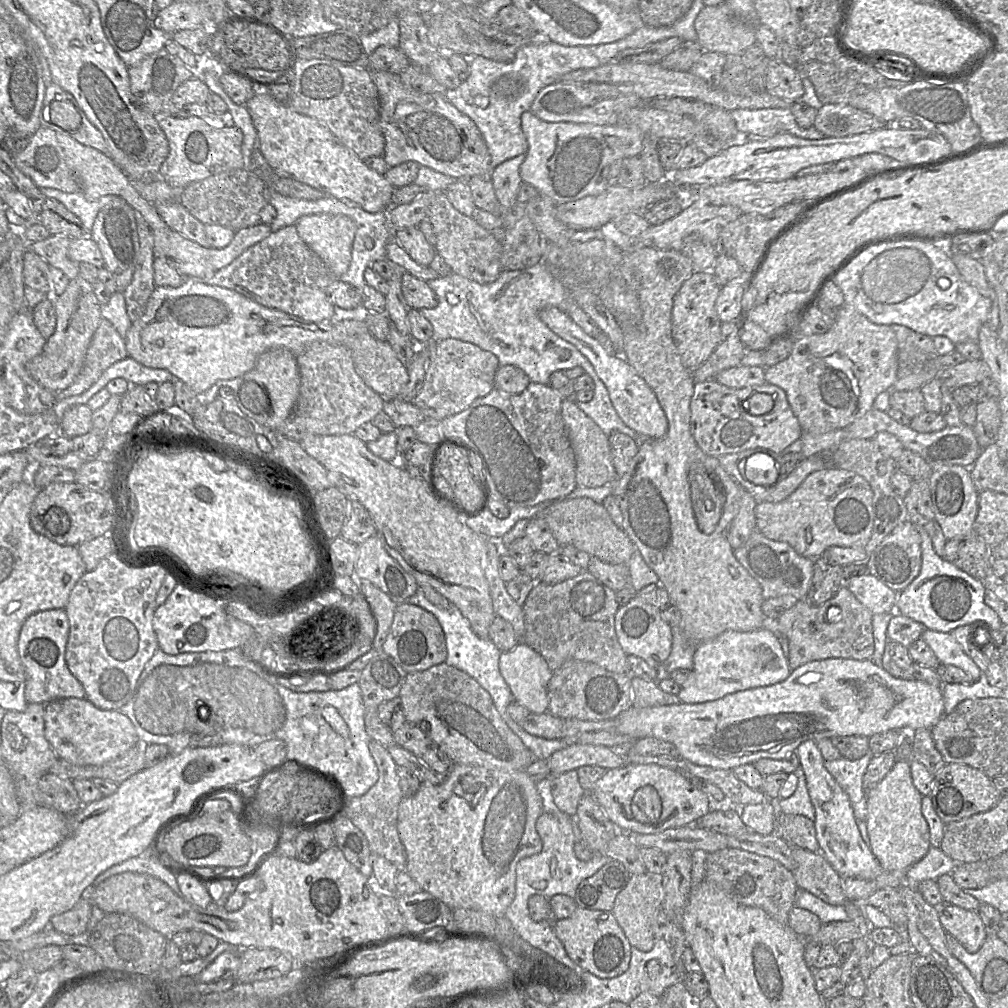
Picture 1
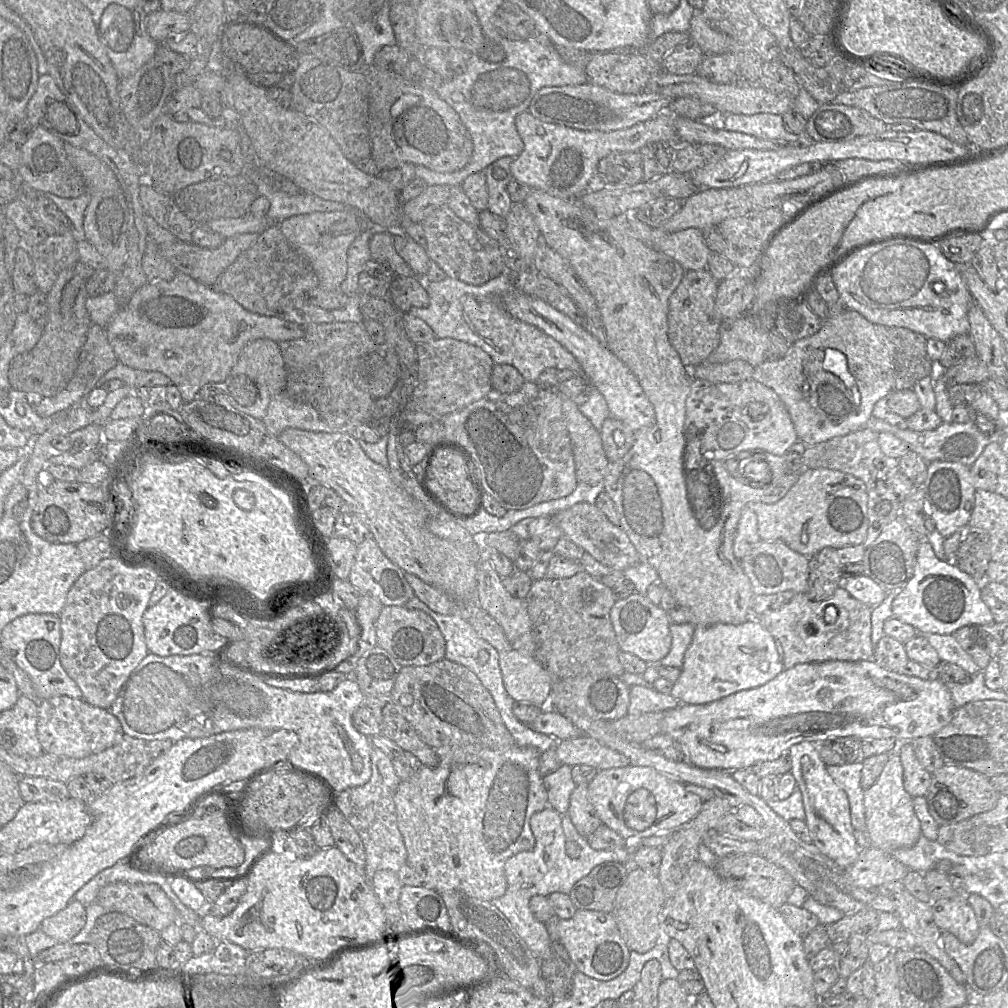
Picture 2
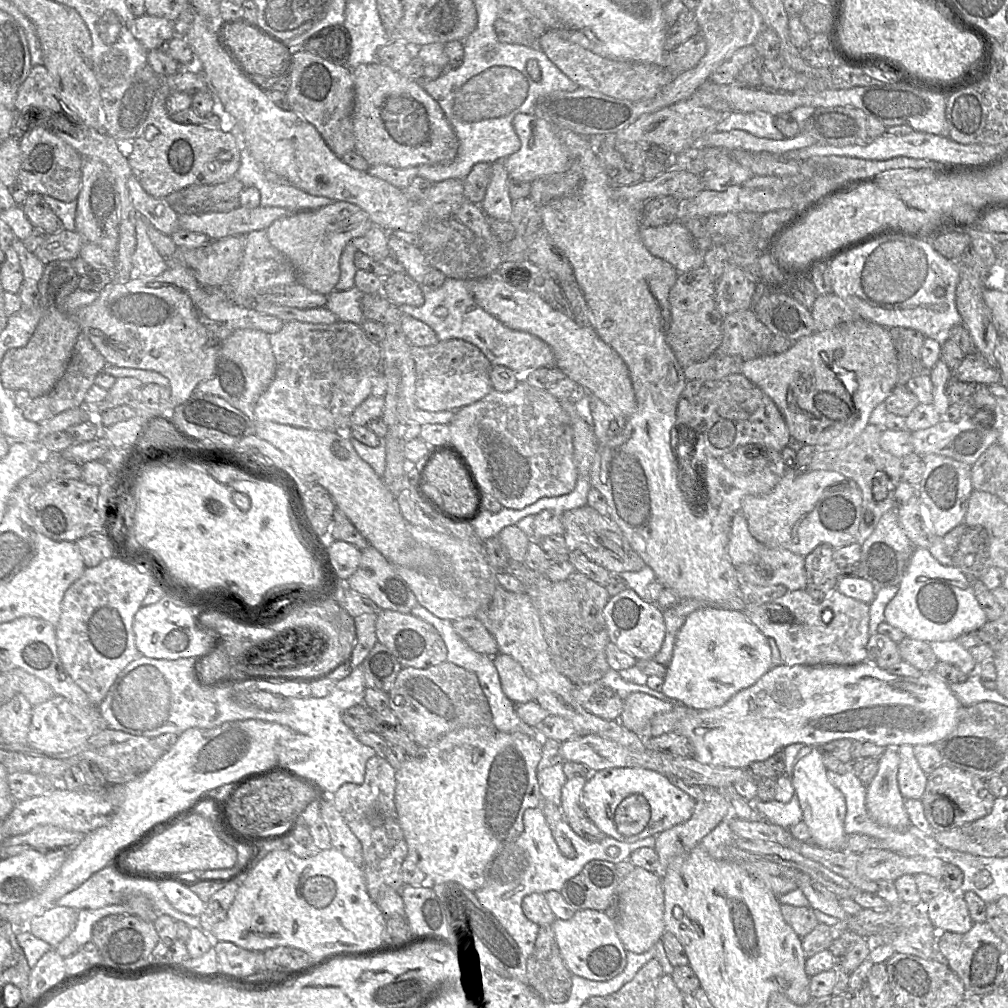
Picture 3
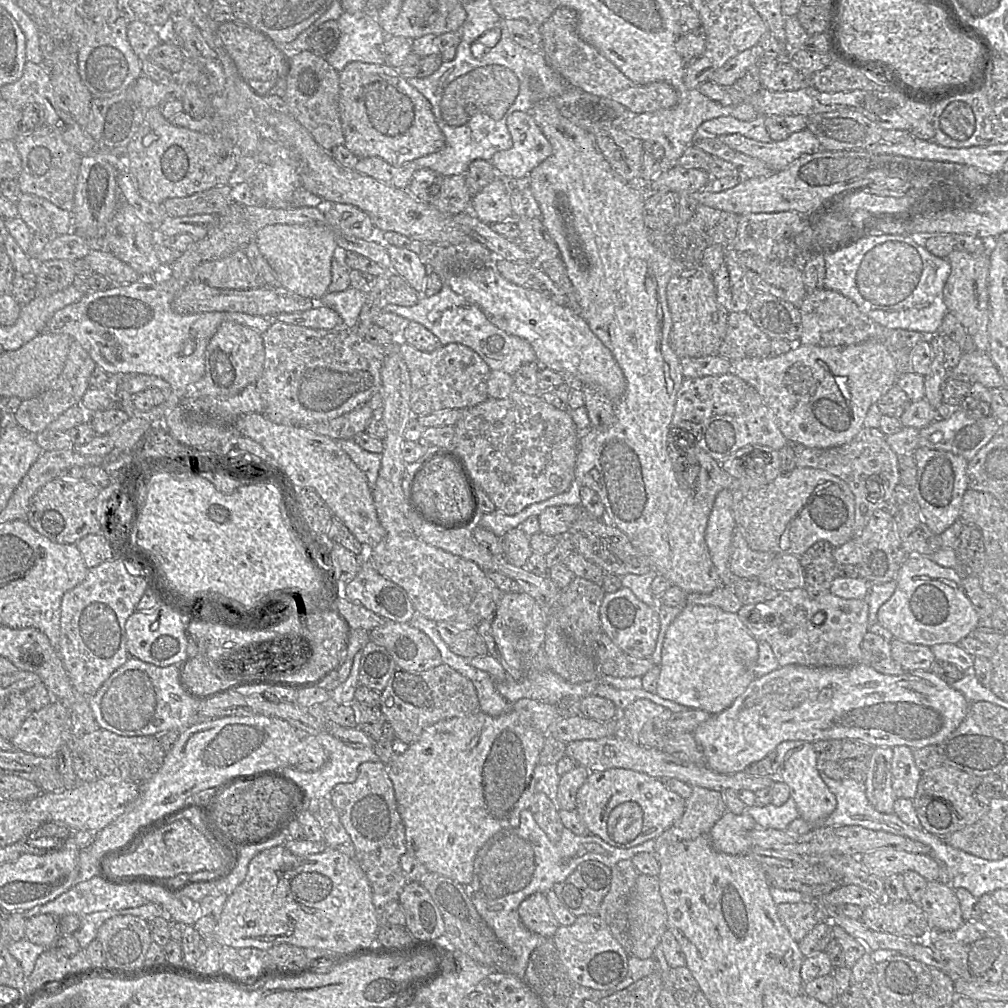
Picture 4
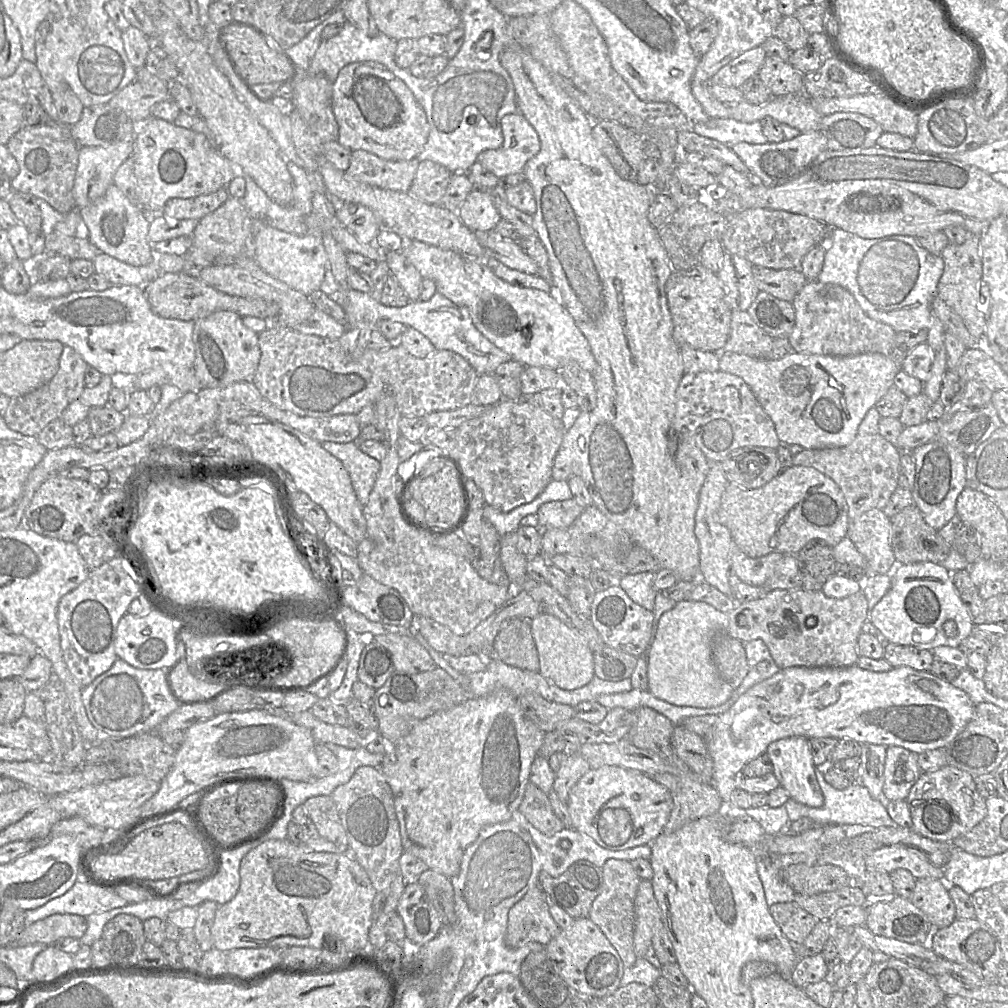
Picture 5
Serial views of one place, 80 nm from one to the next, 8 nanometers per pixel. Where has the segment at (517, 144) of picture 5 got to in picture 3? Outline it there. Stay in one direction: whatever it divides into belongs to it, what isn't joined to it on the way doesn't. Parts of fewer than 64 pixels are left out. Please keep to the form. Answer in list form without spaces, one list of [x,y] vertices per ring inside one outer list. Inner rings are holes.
[[[532,113],[516,114],[512,124],[521,145],[517,152],[503,160],[509,178],[531,183],[539,177],[560,174],[567,170],[570,152],[556,135],[556,128],[553,124]]]

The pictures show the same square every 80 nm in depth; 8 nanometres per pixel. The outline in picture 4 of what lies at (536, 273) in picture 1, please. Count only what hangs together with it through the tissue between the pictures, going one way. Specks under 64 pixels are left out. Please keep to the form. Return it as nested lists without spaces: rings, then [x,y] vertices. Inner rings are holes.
[[[445,283],[433,296],[420,295],[420,299],[414,306],[382,303],[381,312],[394,313],[408,321],[423,325],[439,339],[442,346],[458,343],[471,348],[491,370],[501,370],[513,376],[521,366],[537,361],[536,354],[527,340],[510,335],[496,327],[477,305],[455,293]]]

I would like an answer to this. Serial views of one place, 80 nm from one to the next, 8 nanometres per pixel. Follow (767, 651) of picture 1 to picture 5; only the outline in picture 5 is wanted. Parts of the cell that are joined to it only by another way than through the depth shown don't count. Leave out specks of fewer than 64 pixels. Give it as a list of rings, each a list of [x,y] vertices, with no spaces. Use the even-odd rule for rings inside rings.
[[[686,600],[660,617],[655,636],[642,656],[646,657],[648,667],[648,691],[655,697],[678,706],[710,708],[720,706],[730,699],[734,688],[724,681],[713,661],[712,642],[714,637],[727,632],[728,617],[710,604],[701,601]]]

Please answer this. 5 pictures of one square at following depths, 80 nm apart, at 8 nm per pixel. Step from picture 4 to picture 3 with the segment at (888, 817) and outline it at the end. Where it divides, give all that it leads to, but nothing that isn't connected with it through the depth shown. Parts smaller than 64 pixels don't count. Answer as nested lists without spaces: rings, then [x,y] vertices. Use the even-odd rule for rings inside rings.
[[[827,770],[827,777],[845,797],[847,810],[844,830],[847,835],[864,834],[885,839],[892,832],[903,832],[903,830],[881,826],[873,821],[866,806],[867,786],[858,779],[852,770],[848,770],[845,774]]]

